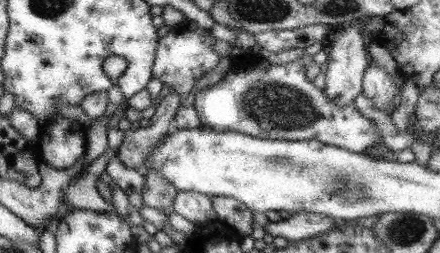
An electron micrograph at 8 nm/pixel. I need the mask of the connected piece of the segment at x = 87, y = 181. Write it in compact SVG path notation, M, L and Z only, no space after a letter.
M106 150L102 156L90 164L86 164L82 176L78 181L69 184L64 190L65 200L70 211L82 209L99 213L116 213L112 203L106 201L96 188L96 179L105 178L105 169L112 158L117 157L117 150Z

